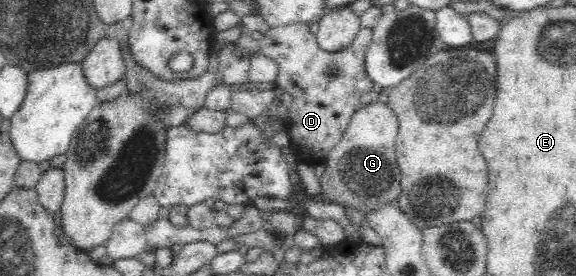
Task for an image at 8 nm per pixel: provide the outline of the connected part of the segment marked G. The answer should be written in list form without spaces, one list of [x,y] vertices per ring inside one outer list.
[[[372,101],[359,108],[324,160],[326,170],[319,178],[319,184],[328,201],[359,211],[372,211],[385,203],[398,205],[400,170],[394,152],[397,134],[398,117],[387,103]]]

